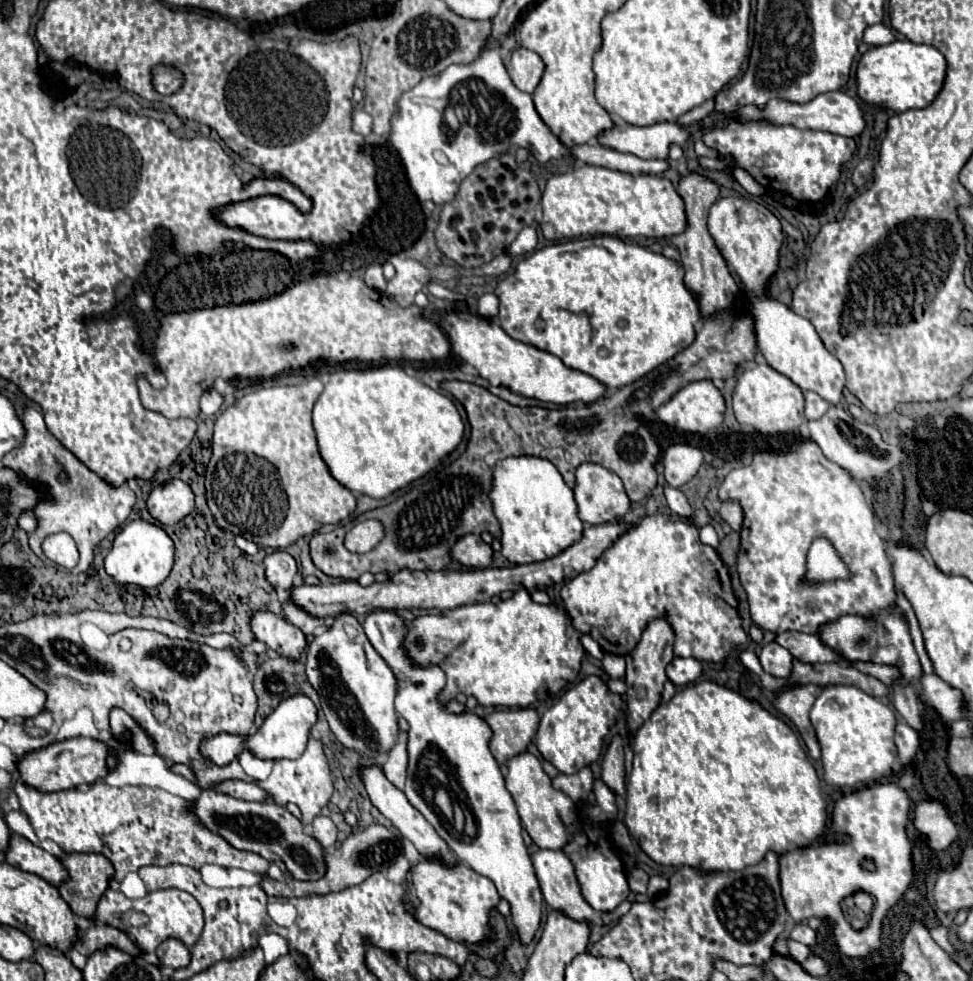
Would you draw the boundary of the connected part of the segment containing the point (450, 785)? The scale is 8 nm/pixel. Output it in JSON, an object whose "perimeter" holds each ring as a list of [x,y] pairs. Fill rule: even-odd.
{"perimeter":[[[375,609],[367,613],[363,629],[375,651],[385,659],[399,681],[395,709],[409,723],[409,767],[403,793],[411,805],[435,827],[439,837],[463,865],[495,883],[501,899],[511,903],[511,915],[519,929],[521,943],[529,943],[539,929],[543,895],[531,865],[529,851],[523,845],[521,819],[511,795],[505,789],[499,763],[489,749],[489,741],[493,737],[491,727],[475,713],[449,713],[445,709],[445,703],[439,699],[445,687],[445,673],[439,665],[413,663],[403,647],[407,633],[403,617],[399,617],[395,611]],[[439,785],[443,785],[451,795],[455,811],[461,811],[463,819],[459,823],[451,825],[437,809],[433,797]]]}

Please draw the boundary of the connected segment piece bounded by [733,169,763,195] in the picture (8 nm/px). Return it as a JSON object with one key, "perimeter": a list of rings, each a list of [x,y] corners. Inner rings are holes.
{"perimeter":[[[735,169],[733,171],[733,177],[737,179],[737,183],[751,195],[761,195],[763,193],[763,187],[759,187],[759,183],[755,183],[755,179],[751,179],[751,175],[747,175],[747,171],[739,171]]]}

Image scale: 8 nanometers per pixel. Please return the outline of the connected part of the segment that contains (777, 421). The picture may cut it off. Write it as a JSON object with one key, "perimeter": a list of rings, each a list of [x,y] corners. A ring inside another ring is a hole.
{"perimeter":[[[761,363],[743,371],[733,391],[733,411],[737,421],[751,425],[765,435],[797,431],[805,423],[803,407],[805,407],[803,391],[789,377],[777,373],[767,363]]]}

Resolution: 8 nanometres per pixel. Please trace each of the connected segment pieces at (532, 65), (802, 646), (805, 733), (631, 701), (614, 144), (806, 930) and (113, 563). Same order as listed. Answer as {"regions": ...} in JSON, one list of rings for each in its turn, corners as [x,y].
{"regions":[[[[519,47],[513,51],[509,75],[521,91],[533,93],[543,77],[543,71],[545,71],[545,63],[535,51],[529,51],[525,47]]],[[[785,631],[775,637],[775,643],[785,647],[793,657],[803,659],[805,663],[821,663],[821,661],[841,661],[835,651],[823,647],[817,635],[807,635],[801,631]]],[[[809,683],[809,685],[795,685],[795,687],[785,689],[773,701],[773,705],[795,723],[795,727],[799,729],[799,733],[801,733],[805,745],[807,745],[809,757],[815,759],[815,761],[821,759],[821,751],[819,751],[819,741],[815,737],[813,725],[809,721],[809,709],[815,703],[815,699],[819,697],[819,693],[821,693],[819,685],[813,685],[813,683]]],[[[657,617],[647,623],[637,647],[625,657],[627,659],[625,683],[627,683],[627,709],[629,709],[627,727],[629,727],[629,733],[637,731],[649,719],[649,715],[661,701],[663,683],[667,681],[665,667],[673,659],[673,643],[675,643],[673,627],[669,625],[669,621],[665,617]]],[[[657,123],[651,127],[623,125],[599,135],[599,141],[621,153],[633,153],[639,159],[667,159],[669,145],[683,145],[687,133],[675,123]]],[[[799,923],[799,925],[795,925],[795,929],[791,931],[789,937],[791,937],[793,941],[805,943],[805,945],[813,945],[813,943],[815,943],[815,931],[813,931],[807,923]]],[[[141,519],[131,521],[121,529],[121,533],[113,541],[109,555],[105,557],[105,571],[117,583],[139,587],[157,587],[159,583],[163,583],[163,579],[167,579],[171,567],[173,567],[173,541],[163,529]]]]}

